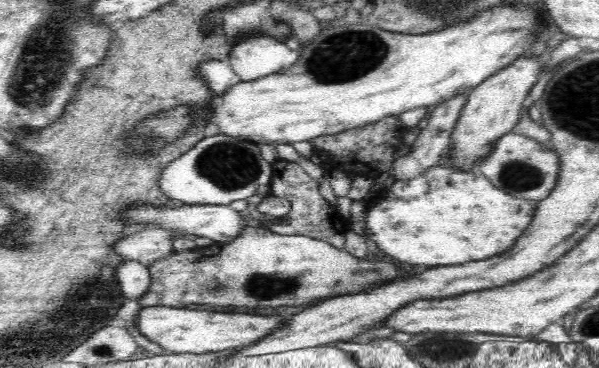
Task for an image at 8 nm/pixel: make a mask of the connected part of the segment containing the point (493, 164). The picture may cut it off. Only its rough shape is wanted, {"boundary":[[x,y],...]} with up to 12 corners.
{"boundary":[[517,130],[475,165],[494,187],[538,202],[560,171],[552,147]]}

